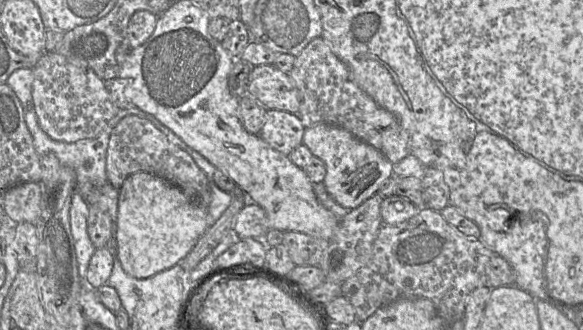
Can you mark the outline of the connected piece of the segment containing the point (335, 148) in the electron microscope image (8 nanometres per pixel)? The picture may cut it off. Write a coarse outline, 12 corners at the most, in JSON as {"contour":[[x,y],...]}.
{"contour":[[332,124],[303,145],[326,165],[324,186],[354,209],[393,176],[378,149]]}

